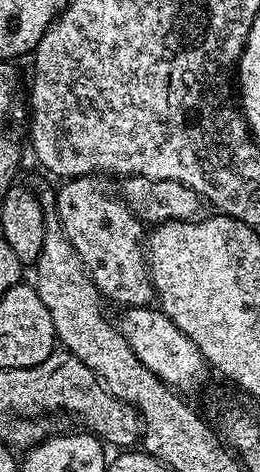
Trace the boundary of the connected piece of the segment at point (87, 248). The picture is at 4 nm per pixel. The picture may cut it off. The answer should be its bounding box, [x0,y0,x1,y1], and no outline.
[55,178,156,308]

